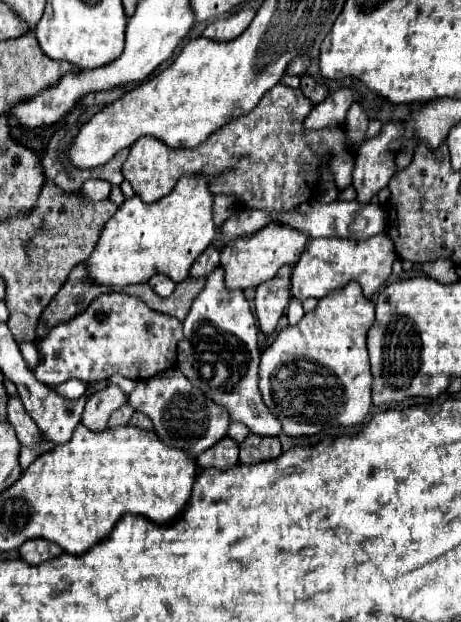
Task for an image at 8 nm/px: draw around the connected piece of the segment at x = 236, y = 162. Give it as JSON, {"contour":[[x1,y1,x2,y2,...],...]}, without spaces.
{"contour":[[277,83,265,97,259,101,255,111,247,113,243,119,235,119,235,123,229,123,227,127,215,131,203,143,203,147,197,149,171,149,165,143,161,143,155,137,143,137,137,139,131,147,131,153,127,161,123,163,123,175,133,185,135,193,145,203,155,203,163,197,167,197,175,183,183,175,209,175,209,191,213,195,227,195,235,197,237,209,261,209,267,213,287,213,295,207,309,203,315,195,315,189,321,183,321,173,327,169,333,175,333,181,337,189,345,189,353,181,353,167,355,167,355,155,347,147,347,133,343,127,325,127,319,131,305,129,305,119,313,109,313,101,303,95,303,91,297,87,287,87,283,83]]}

